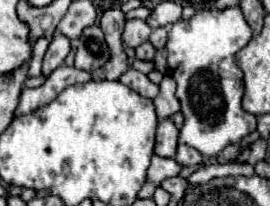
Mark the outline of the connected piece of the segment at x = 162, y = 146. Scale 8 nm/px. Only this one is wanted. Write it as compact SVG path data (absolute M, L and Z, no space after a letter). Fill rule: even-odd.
M163 119L157 127L155 153L161 157L175 157L177 137L179 137L179 129L175 127L175 123L171 119Z

